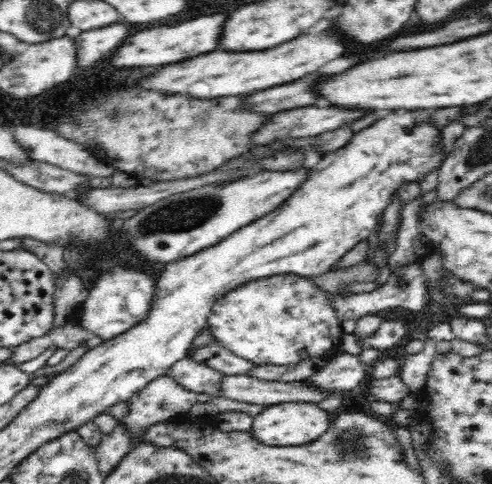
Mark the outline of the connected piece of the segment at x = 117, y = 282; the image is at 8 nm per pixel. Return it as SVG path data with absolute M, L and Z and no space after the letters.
M112 266L110 270L104 270L96 278L82 303L79 323L86 330L100 337L102 341L112 340L119 334L124 334L127 330L148 318L157 291L156 283L156 278L142 272L142 270L136 270L136 268Z

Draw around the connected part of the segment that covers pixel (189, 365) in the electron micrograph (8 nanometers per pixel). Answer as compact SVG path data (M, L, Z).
M188 356L175 362L167 370L167 375L192 392L202 392L210 394L212 397L223 396L221 388L226 374L222 374L222 372L205 364L200 364Z

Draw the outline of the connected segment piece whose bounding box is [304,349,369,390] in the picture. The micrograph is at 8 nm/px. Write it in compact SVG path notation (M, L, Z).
M338 349L327 367L304 381L322 390L351 390L360 386L368 374L369 366L362 364L358 357Z

